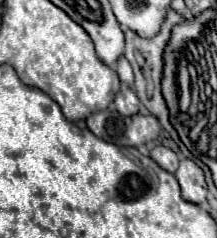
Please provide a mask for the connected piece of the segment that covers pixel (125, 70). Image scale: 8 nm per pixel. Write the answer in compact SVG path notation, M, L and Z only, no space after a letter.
M125 58L119 60L119 64L115 64L115 72L119 74L119 78L121 78L123 84L133 86L133 70L131 70L131 66L129 66L129 62Z

